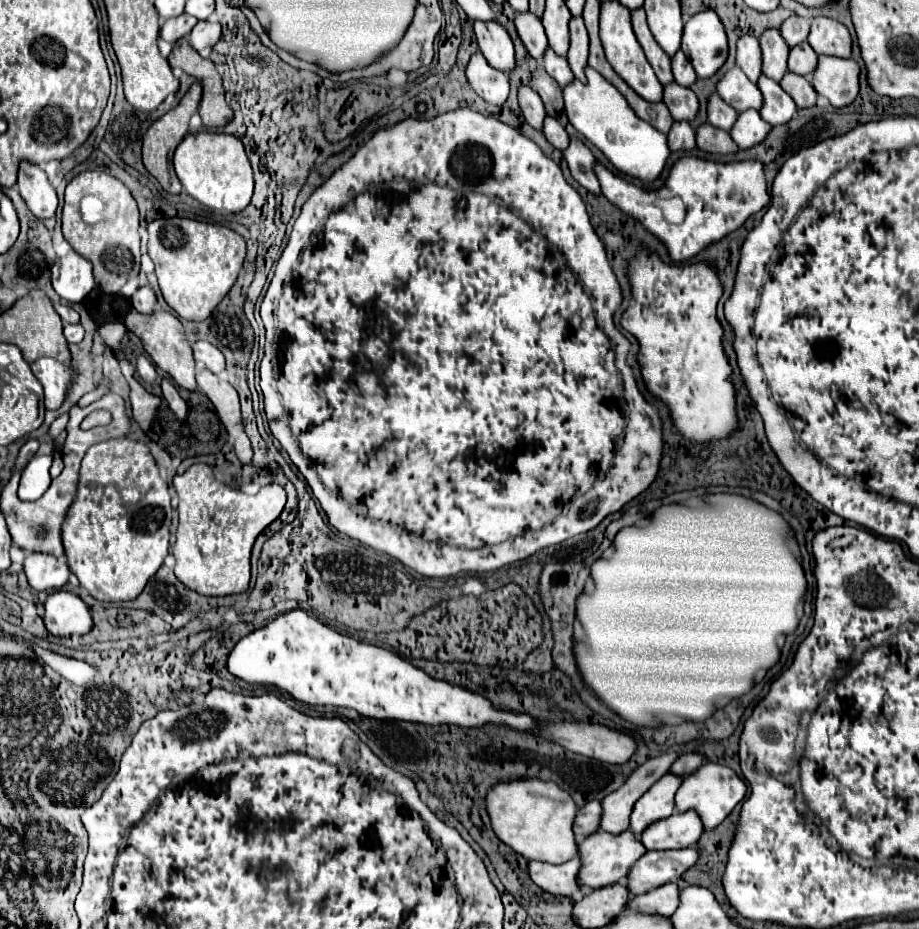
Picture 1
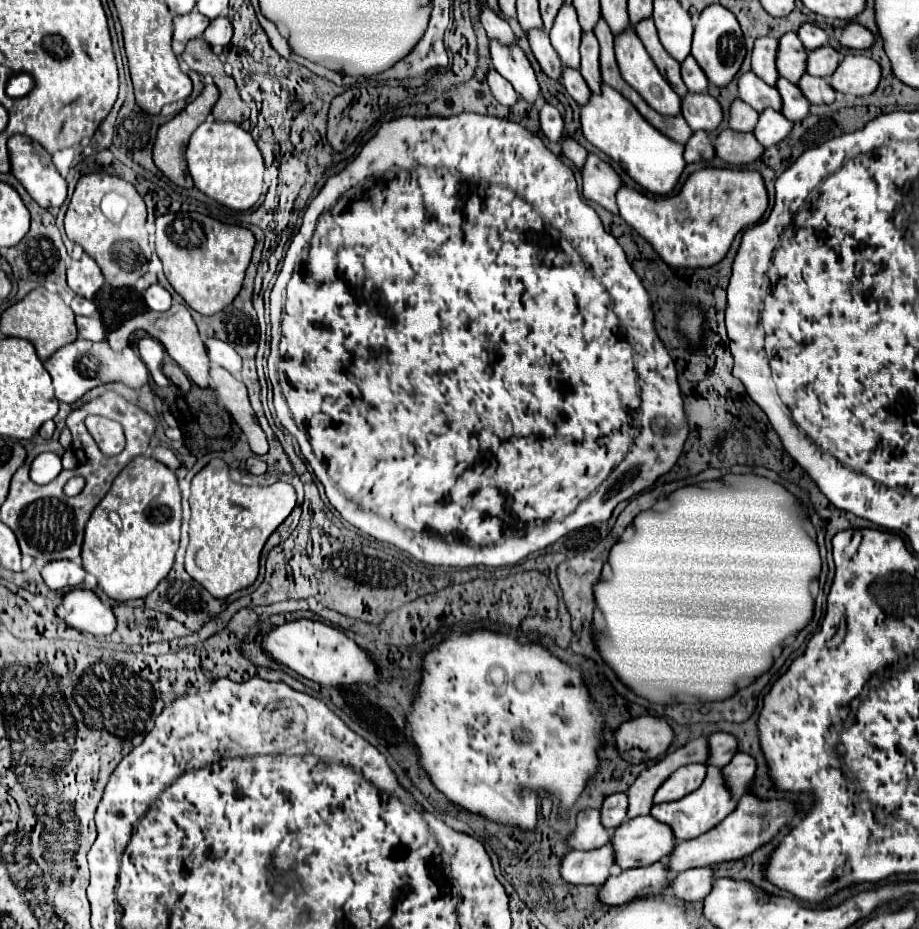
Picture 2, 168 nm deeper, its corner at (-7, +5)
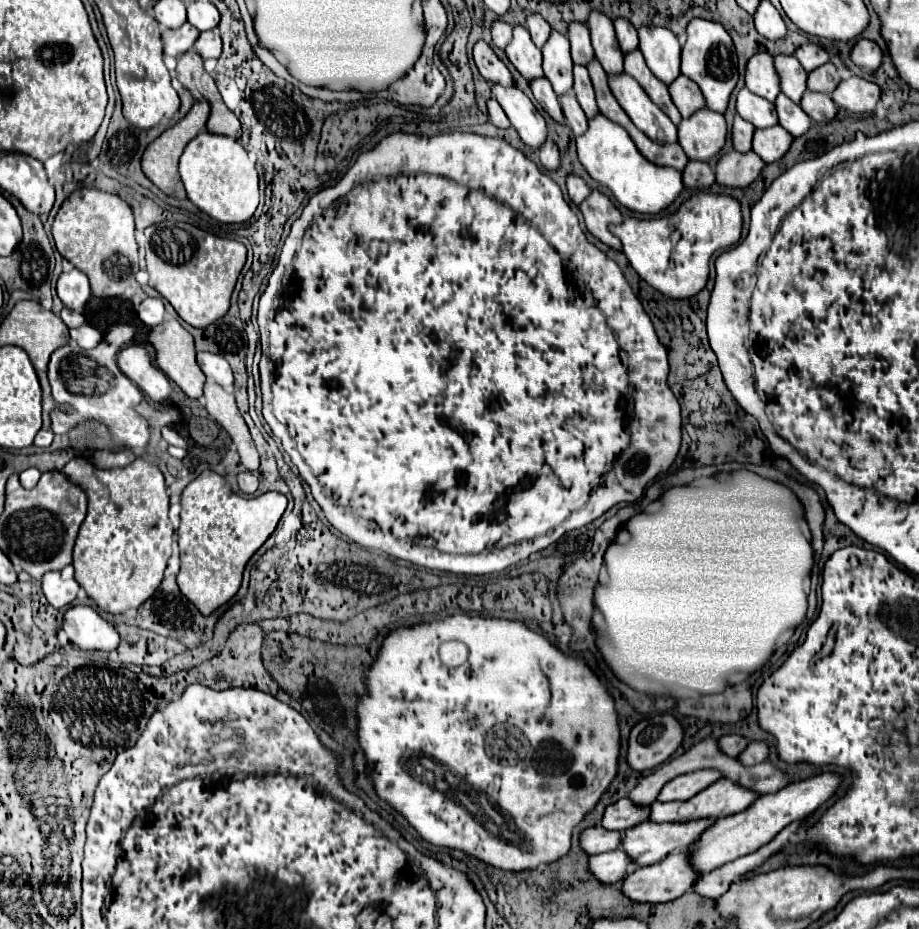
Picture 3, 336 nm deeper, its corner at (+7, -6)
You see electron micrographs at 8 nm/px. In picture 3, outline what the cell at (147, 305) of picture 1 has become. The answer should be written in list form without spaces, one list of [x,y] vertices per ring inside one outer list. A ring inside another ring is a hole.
[[[146,298],[138,306],[138,318],[146,326],[158,326],[164,320],[164,304],[160,298]]]

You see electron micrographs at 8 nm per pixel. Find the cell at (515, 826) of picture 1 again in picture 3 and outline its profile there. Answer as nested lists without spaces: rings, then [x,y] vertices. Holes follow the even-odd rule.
[[[592,826],[580,832],[580,848],[586,854],[602,854],[620,846],[622,832],[608,832],[602,826]]]

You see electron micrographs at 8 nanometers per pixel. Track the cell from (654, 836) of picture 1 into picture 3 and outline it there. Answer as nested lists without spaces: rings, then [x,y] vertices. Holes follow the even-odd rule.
[[[720,778],[716,780],[714,784],[710,784],[708,788],[704,788],[702,792],[698,792],[694,798],[686,800],[686,802],[654,802],[650,806],[650,820],[652,822],[686,822],[686,820],[704,820],[704,818],[724,818],[724,816],[730,816],[730,814],[738,814],[742,812],[742,808],[750,806],[754,800],[758,798],[758,794],[754,796],[754,792],[726,780],[726,778]]]

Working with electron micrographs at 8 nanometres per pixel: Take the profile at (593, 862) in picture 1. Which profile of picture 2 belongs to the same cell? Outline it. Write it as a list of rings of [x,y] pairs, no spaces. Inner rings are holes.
[[[640,815],[624,821],[624,825],[614,831],[612,845],[616,851],[616,865],[630,869],[664,861],[672,853],[676,837],[666,823],[650,815]]]

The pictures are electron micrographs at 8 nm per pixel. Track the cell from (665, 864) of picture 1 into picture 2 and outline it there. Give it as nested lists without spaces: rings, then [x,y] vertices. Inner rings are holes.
[[[746,793],[738,801],[736,811],[730,813],[724,821],[720,821],[716,827],[712,827],[710,831],[702,833],[696,839],[678,841],[672,855],[666,859],[666,865],[674,873],[680,873],[680,871],[694,869],[694,867],[710,867],[710,865],[718,865],[718,863],[724,863],[724,861],[742,859],[742,857],[754,853],[758,847],[772,841],[792,821],[796,811],[798,811],[798,805],[794,801],[788,801],[788,799],[758,799],[756,795]]]

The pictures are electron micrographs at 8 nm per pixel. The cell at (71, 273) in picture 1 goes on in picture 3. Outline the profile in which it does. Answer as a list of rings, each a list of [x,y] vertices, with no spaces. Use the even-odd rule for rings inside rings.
[[[72,268],[68,272],[62,272],[56,284],[58,298],[64,302],[66,308],[70,310],[82,310],[84,304],[90,298],[90,284],[84,272]]]

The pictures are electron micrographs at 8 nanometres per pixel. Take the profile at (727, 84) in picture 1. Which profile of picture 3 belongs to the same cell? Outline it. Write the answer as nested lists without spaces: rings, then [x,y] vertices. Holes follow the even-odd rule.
[[[742,88],[738,92],[736,110],[744,120],[754,124],[756,128],[770,128],[770,126],[778,124],[774,104],[760,98],[760,96],[756,96],[756,94],[752,94],[748,88]]]

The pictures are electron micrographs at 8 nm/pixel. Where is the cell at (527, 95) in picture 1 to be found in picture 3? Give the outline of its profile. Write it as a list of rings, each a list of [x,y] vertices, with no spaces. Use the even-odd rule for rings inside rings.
[[[546,140],[546,144],[542,144],[542,148],[538,148],[538,156],[540,156],[542,166],[548,170],[556,170],[560,166],[560,154],[552,140]]]

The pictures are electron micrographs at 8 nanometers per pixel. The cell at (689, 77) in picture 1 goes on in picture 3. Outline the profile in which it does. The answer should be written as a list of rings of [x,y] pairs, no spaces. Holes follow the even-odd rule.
[[[680,74],[668,88],[670,88],[670,96],[672,96],[676,108],[680,110],[682,118],[688,118],[696,110],[704,108],[704,96],[702,96],[700,88],[690,78]]]

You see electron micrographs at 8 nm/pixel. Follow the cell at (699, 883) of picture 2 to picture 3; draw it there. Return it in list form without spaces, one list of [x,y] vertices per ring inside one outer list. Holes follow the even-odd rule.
[[[794,822],[790,826],[786,826],[774,840],[770,840],[766,846],[762,846],[760,850],[756,850],[754,854],[748,854],[748,856],[742,856],[730,864],[724,864],[722,868],[716,868],[708,874],[700,874],[698,880],[694,882],[694,892],[698,892],[700,896],[706,896],[710,900],[718,900],[726,890],[728,886],[738,880],[742,874],[746,874],[748,870],[756,868],[762,860],[766,860],[770,854],[778,852],[794,834],[796,830],[800,828],[800,822]]]

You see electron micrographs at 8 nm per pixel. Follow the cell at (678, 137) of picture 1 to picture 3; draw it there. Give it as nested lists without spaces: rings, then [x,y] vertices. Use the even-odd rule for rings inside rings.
[[[688,160],[686,168],[682,170],[682,182],[688,188],[700,188],[700,186],[710,186],[714,182],[714,172],[708,162],[698,162],[698,160]]]

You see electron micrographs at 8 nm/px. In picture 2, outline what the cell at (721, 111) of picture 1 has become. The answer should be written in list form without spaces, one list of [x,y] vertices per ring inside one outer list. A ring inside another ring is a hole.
[[[736,99],[730,107],[730,129],[748,133],[756,127],[756,123],[758,123],[758,113],[744,101]]]

